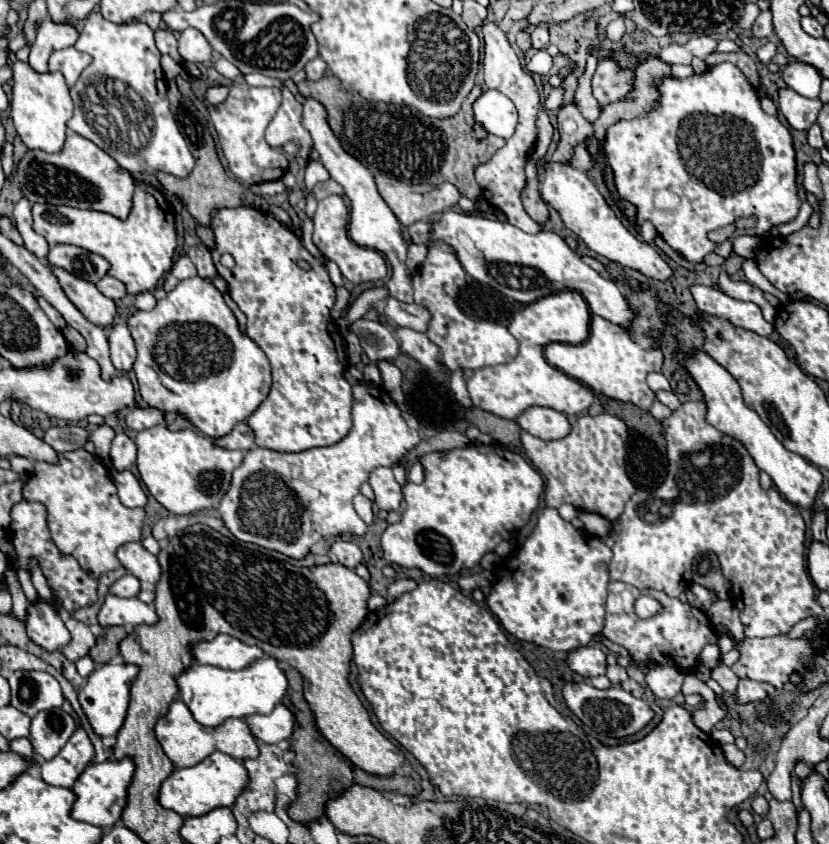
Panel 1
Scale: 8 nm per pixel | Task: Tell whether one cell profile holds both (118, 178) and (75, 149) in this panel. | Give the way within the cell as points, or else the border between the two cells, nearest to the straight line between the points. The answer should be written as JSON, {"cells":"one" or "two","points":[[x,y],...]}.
{"cells":"one","points":[[92,171]]}

